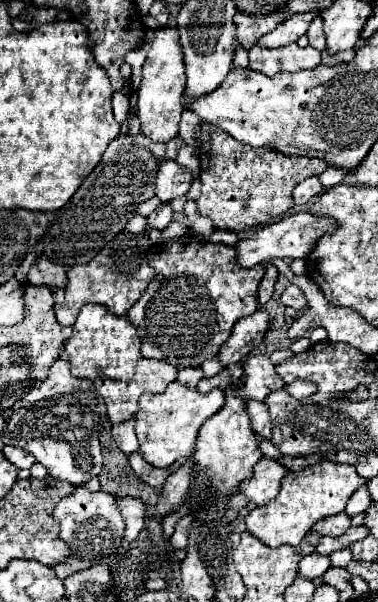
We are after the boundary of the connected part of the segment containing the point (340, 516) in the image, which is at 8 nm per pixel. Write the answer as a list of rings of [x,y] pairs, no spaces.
[[[337,513],[331,517],[325,517],[313,525],[313,531],[329,537],[341,537],[351,527],[351,519],[345,513]]]

